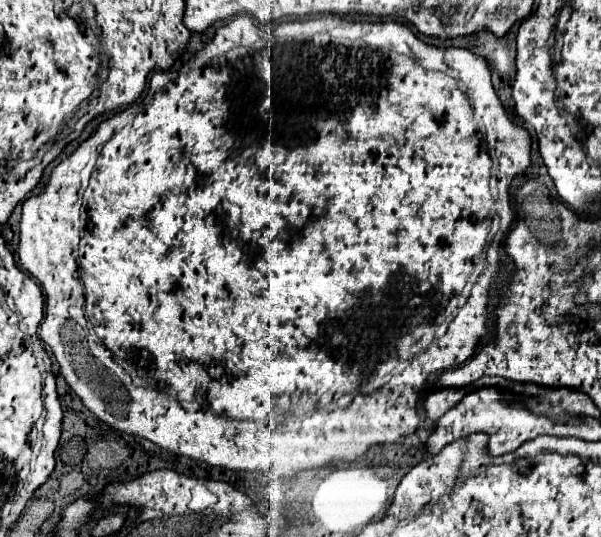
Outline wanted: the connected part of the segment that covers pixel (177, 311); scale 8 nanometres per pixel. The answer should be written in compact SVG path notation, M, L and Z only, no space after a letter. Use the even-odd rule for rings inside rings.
M236 16L232 22L228 22L216 32L214 40L208 46L198 50L176 72L162 72L162 80L154 76L150 88L156 90L149 91L146 104L142 100L142 107L137 104L134 106L136 108L128 107L102 120L96 126L96 130L52 170L46 186L38 194L26 198L22 204L18 244L20 264L28 270L30 276L36 278L36 282L40 284L40 288L44 288L46 294L46 314L40 326L40 338L46 346L50 346L56 362L60 364L60 372L64 374L68 386L80 396L82 404L112 428L142 436L174 454L202 460L208 466L264 473L265 484L268 484L269 488L270 482L274 478L278 480L278 476L290 477L296 472L316 470L332 460L352 462L364 456L370 450L370 446L394 444L400 438L406 438L416 432L418 399L421 398L421 392L394 392L416 390L418 386L422 386L422 382L426 382L426 376L460 366L474 354L476 344L484 336L488 336L488 290L504 274L500 246L510 229L510 224L516 218L510 206L510 184L532 162L532 138L522 126L516 126L508 118L492 86L490 64L484 58L474 56L474 53L466 48L424 44L409 27L396 19L376 18L374 22L368 22L348 18L348 32L346 20L340 24L344 24L344 36L336 36L332 32L318 32L306 38L290 38L280 46L272 30L260 26L250 16ZM348 36L364 36L364 44L360 44L360 40L348 40ZM449 66L457 70L458 77L466 84L470 100L458 88L458 82L443 71L449 69ZM412 92L422 94L422 106L404 106L396 102L420 102L420 96L410 98ZM84 188L86 192L82 208L80 192ZM384 282L392 284L384 288ZM444 310L449 314L450 328L444 336L436 338L438 321ZM86 318L98 336L94 334L94 330L88 330Z

